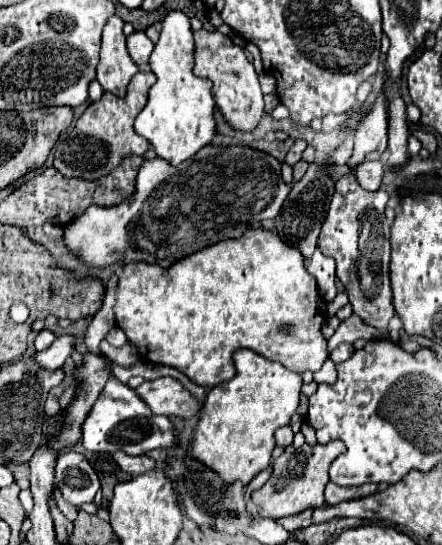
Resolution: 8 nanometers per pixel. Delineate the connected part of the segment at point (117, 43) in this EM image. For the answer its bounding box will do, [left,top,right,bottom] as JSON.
[96,16,138,96]

